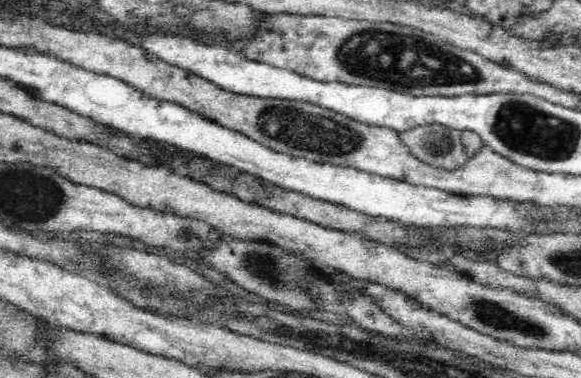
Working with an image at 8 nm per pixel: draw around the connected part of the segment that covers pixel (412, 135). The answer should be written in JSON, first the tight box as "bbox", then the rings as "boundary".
{"bbox":[399,123,467,170],"boundary":[[[438,123],[416,126],[399,133],[409,151],[422,162],[443,170],[458,170],[467,159],[460,141],[460,131]]]}

